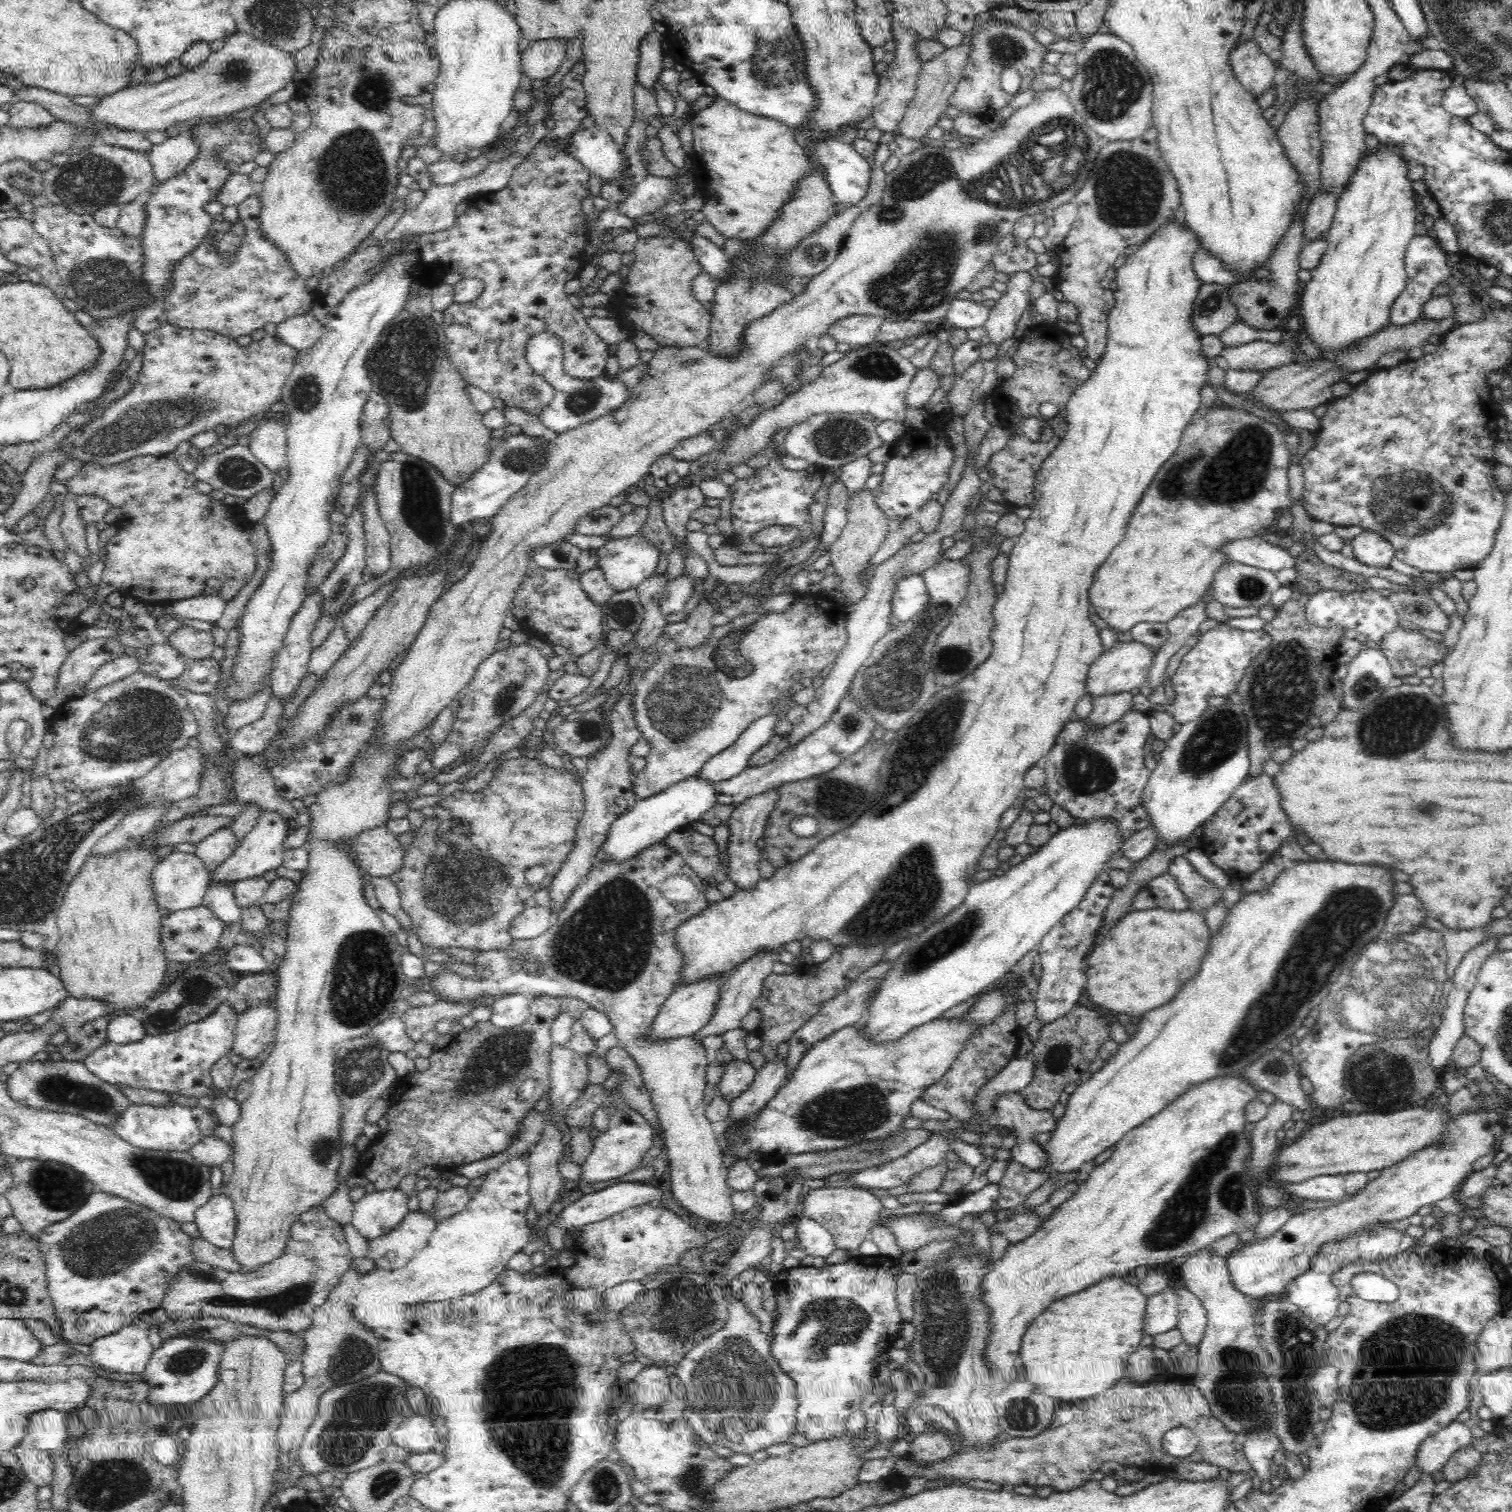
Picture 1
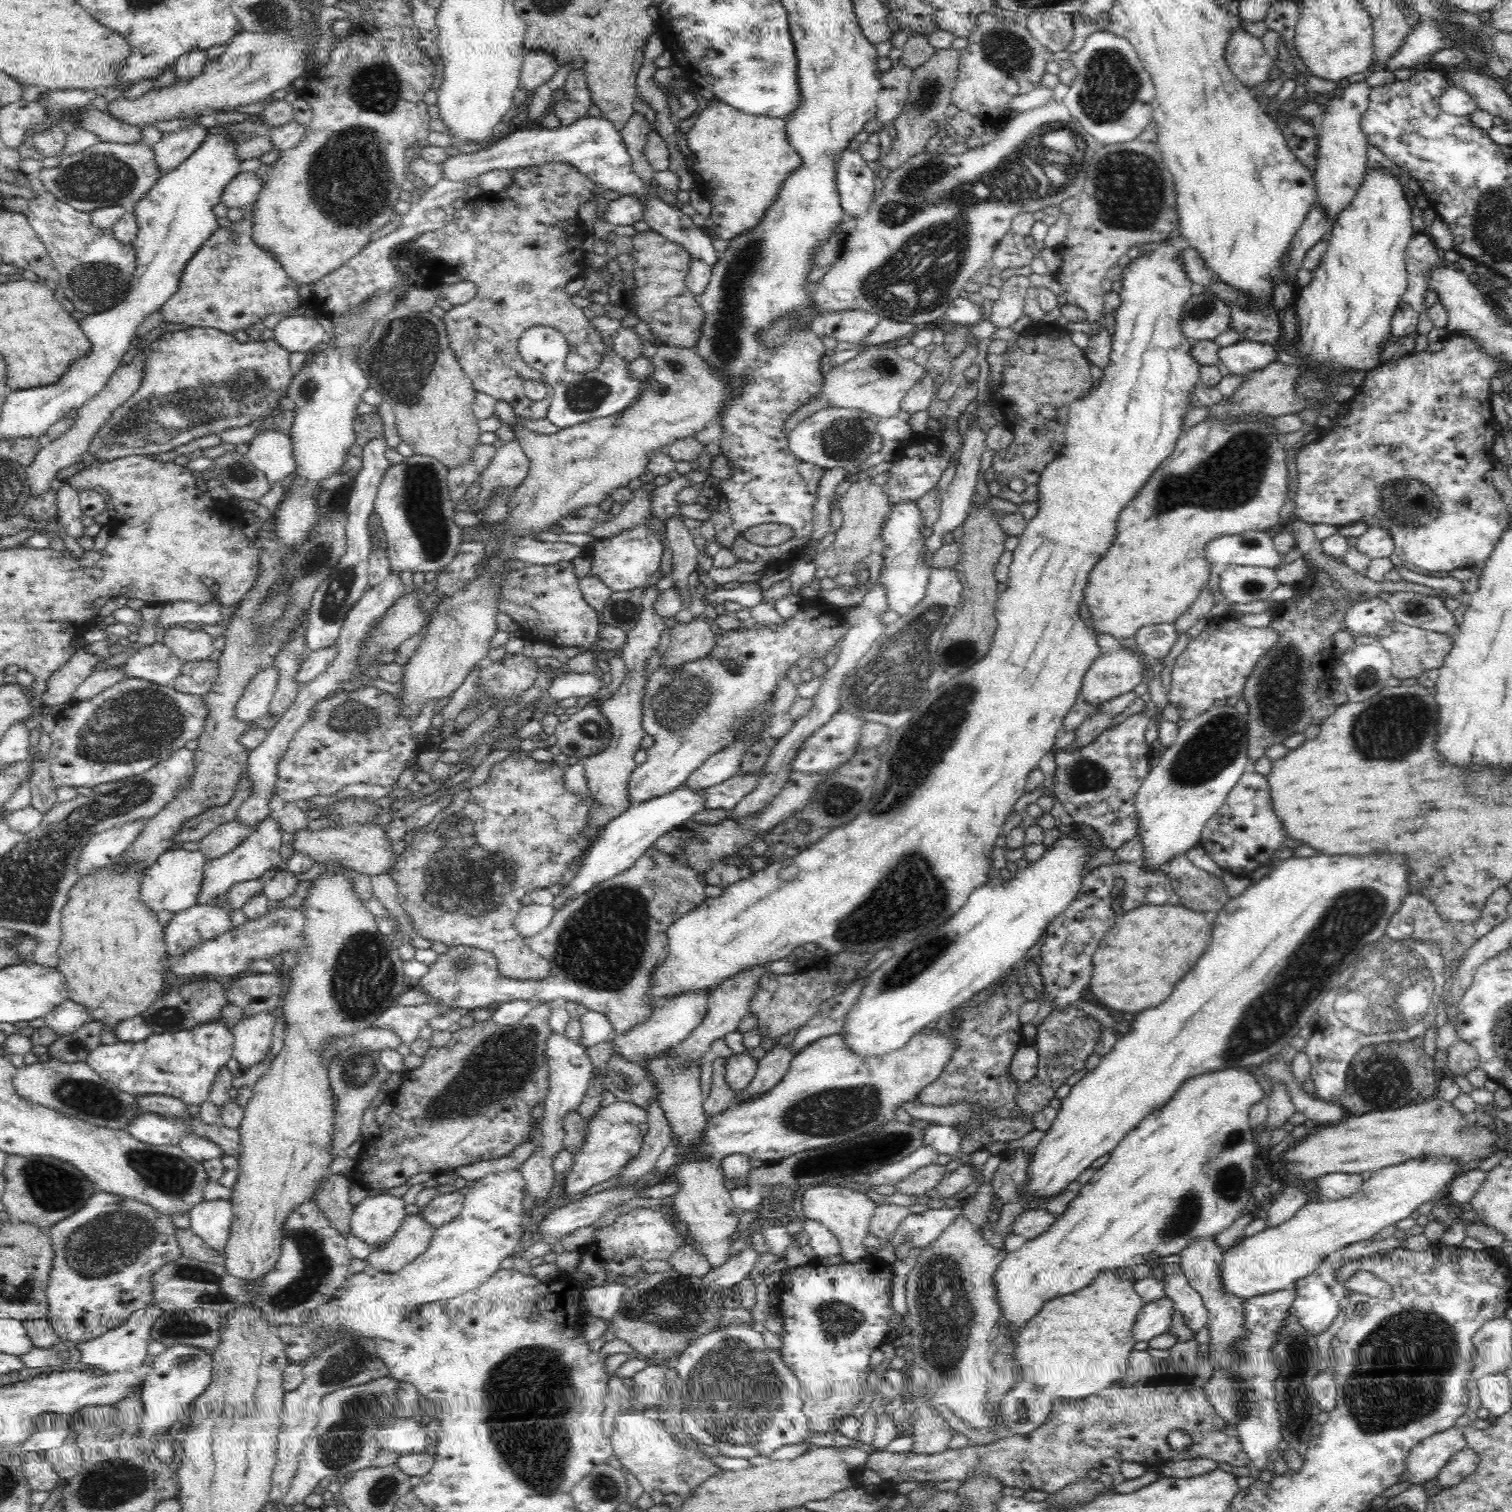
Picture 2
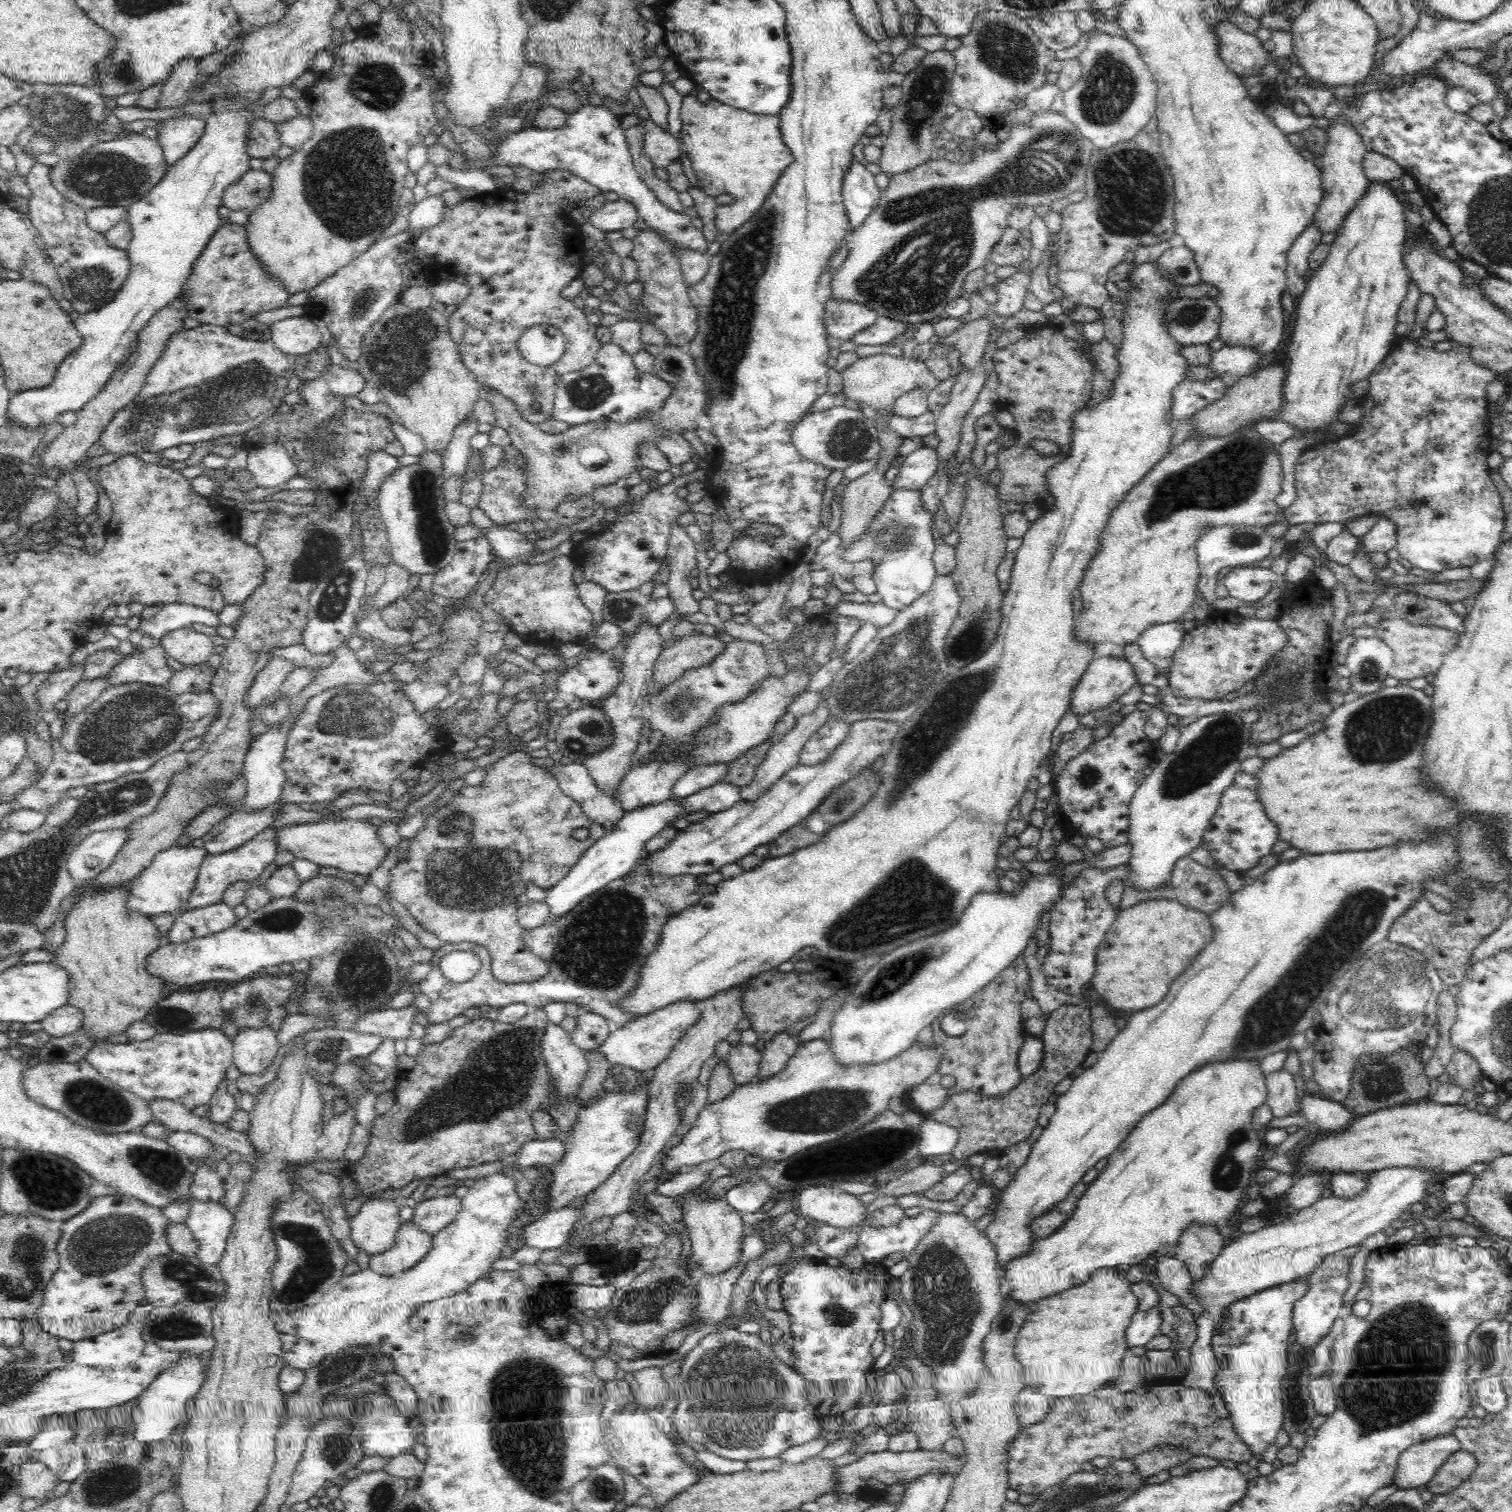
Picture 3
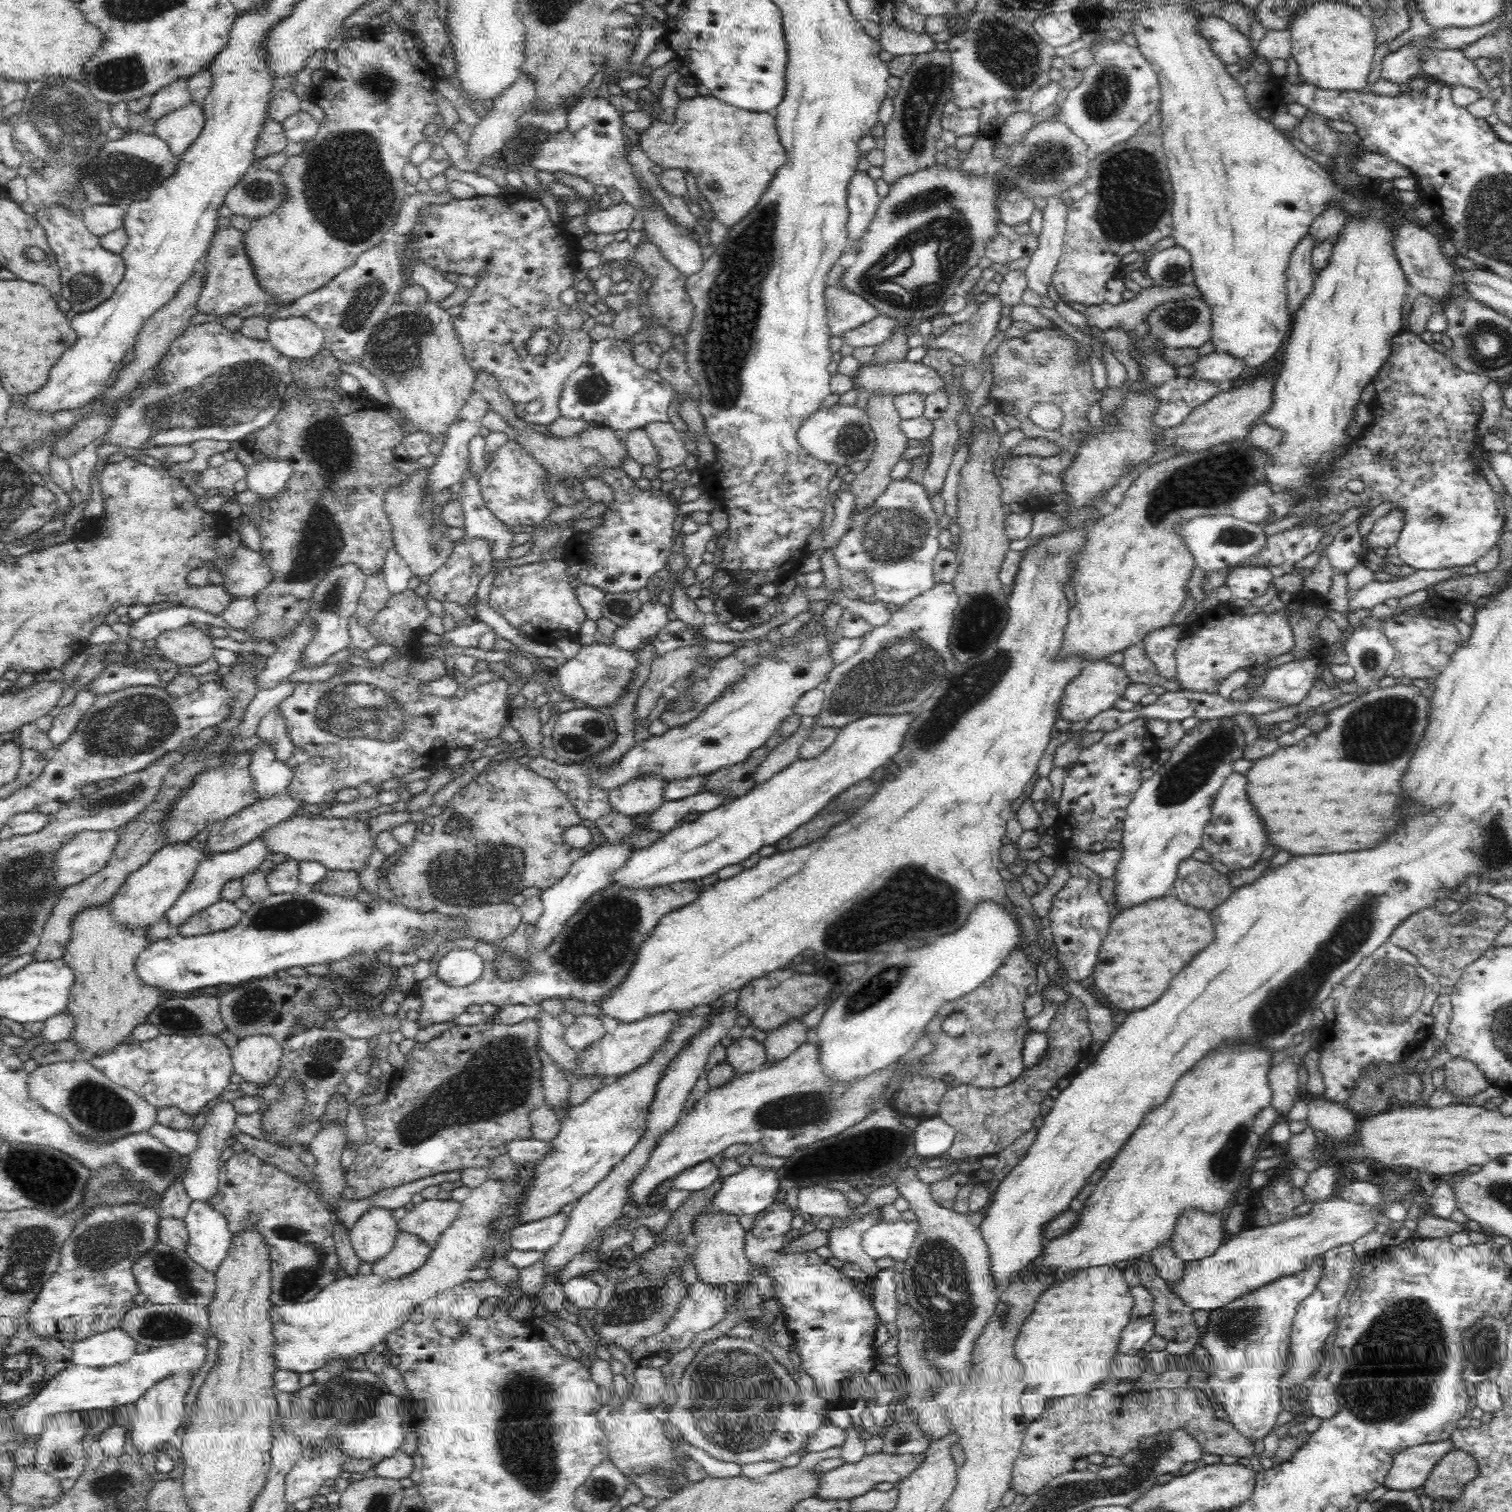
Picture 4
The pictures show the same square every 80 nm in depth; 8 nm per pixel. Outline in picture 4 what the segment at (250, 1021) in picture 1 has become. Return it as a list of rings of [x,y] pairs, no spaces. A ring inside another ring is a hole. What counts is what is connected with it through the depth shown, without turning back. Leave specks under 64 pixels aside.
[[[250,1034],[231,1049],[233,1070],[248,1082],[268,1082],[278,1072],[282,1046],[270,1034]]]

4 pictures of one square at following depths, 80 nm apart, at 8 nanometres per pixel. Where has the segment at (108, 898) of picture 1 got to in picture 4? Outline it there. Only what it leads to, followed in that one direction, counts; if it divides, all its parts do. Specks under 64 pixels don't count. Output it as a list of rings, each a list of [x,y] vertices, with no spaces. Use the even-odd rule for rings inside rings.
[[[109,901],[104,905],[82,908],[72,920],[70,930],[72,935],[69,936],[68,945],[61,958],[74,973],[74,982],[70,986],[65,1010],[76,1017],[76,1028],[70,1037],[81,1046],[82,1057],[88,1059],[96,1054],[104,1054],[104,1050],[110,1050],[116,1044],[124,1043],[124,1038],[132,1032],[132,1029],[147,1022],[148,1016],[162,1001],[162,992],[159,988],[147,985],[136,975],[136,960],[144,950],[148,950],[148,946],[152,946],[147,935],[150,927],[126,927],[116,923],[116,919],[112,917]]]

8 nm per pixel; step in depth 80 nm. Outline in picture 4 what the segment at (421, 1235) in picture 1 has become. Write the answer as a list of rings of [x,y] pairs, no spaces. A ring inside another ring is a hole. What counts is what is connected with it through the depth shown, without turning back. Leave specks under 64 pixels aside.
[[[398,1230],[392,1250],[373,1262],[371,1272],[388,1280],[400,1278],[418,1270],[426,1262],[431,1250],[432,1246],[423,1238]]]

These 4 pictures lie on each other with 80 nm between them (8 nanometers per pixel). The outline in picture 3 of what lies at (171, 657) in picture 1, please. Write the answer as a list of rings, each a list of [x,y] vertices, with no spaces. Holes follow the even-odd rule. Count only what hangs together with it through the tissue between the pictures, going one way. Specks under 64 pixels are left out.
[[[156,645],[144,650],[138,649],[134,651],[133,654],[124,656],[124,658],[107,675],[108,681],[110,681],[110,685],[112,686],[134,682],[155,685],[156,687],[168,686],[175,673],[175,670],[167,663],[168,657],[169,654],[161,647],[161,645]]]

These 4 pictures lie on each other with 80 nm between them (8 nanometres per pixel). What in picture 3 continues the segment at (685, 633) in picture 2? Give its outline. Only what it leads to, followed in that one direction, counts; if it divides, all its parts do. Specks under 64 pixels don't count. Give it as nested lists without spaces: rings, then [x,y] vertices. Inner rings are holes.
[[[692,632],[688,636],[674,640],[656,659],[650,693],[658,692],[660,686],[672,683],[691,668],[704,666],[716,654],[720,654],[722,648],[724,648],[723,642],[703,632]]]

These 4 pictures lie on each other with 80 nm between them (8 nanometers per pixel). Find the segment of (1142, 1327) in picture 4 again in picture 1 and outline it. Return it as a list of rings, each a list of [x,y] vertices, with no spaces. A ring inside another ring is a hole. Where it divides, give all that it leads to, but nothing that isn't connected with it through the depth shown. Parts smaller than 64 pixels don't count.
[[[1178,1281],[1169,1282],[1168,1288],[1148,1297],[1145,1314],[1144,1334],[1156,1336],[1177,1328],[1179,1321],[1178,1295],[1175,1290]]]

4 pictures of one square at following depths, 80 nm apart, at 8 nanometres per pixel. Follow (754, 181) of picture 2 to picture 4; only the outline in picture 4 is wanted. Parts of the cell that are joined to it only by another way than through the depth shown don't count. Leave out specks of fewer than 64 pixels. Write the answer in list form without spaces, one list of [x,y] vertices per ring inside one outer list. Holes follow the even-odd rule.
[[[714,95],[681,99],[674,123],[667,124],[655,119],[646,130],[642,130],[639,143],[654,165],[658,164],[664,170],[680,169],[684,173],[689,170],[696,177],[698,191],[710,202],[714,218],[728,230],[758,205],[776,170],[788,162],[787,150],[782,146],[774,114],[737,109],[714,98]]]

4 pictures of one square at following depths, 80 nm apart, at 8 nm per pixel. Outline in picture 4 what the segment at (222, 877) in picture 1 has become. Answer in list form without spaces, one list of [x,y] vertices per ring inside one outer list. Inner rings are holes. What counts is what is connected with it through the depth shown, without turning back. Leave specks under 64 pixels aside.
[[[261,836],[227,853],[206,853],[205,858],[198,863],[196,874],[194,874],[194,878],[192,878],[188,889],[182,893],[180,900],[165,915],[165,918],[170,921],[171,925],[170,935],[178,935],[176,927],[181,926],[190,916],[197,914],[200,910],[204,910],[204,908],[207,908],[213,903],[219,902],[221,900],[222,890],[228,882],[241,880],[244,876],[252,874],[252,872],[258,872],[260,864],[264,860],[270,859],[273,854],[274,852],[268,850],[267,842],[264,842]]]

